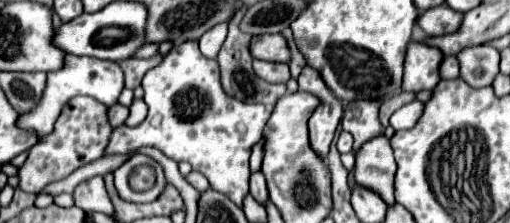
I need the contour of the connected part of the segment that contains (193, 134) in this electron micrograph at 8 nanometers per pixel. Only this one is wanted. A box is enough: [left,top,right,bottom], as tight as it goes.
[108,41,270,207]

